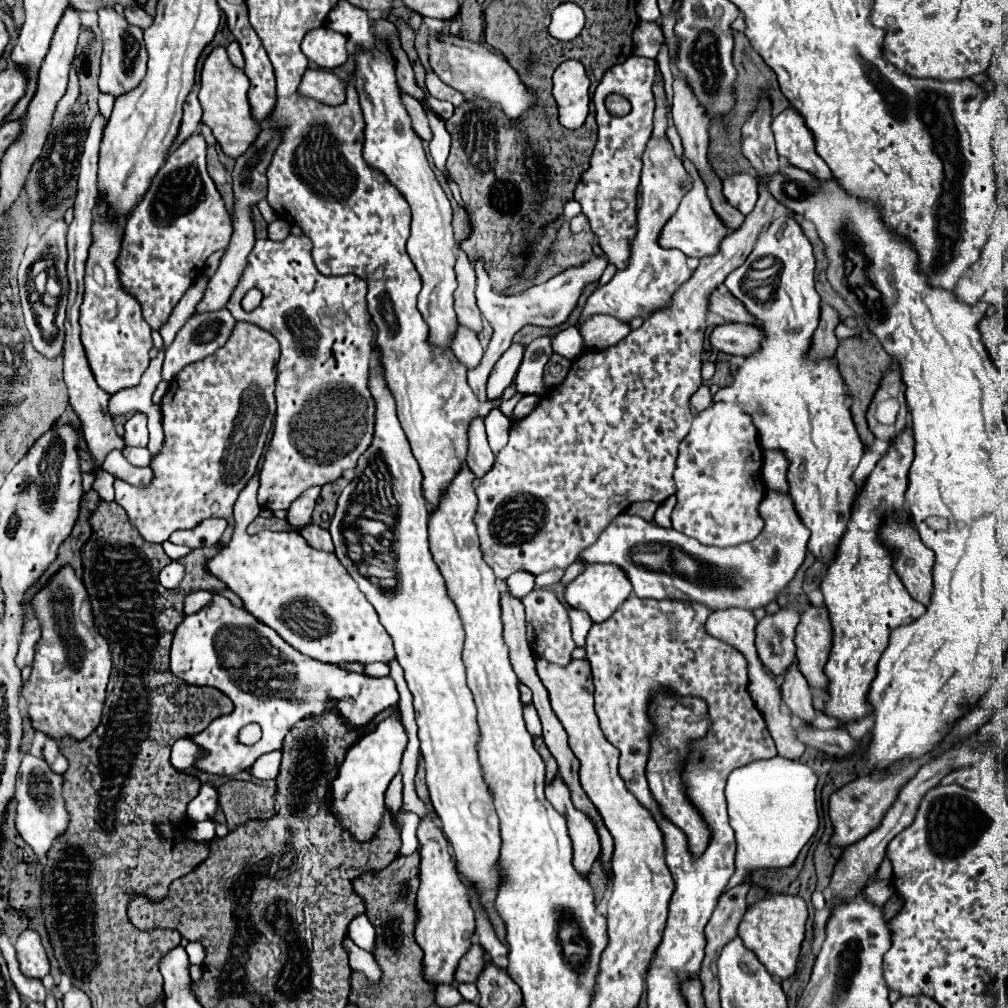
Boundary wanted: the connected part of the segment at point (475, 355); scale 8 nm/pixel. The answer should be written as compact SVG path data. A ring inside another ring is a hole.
M459 327L457 329L457 337L453 341L453 353L455 357L467 367L467 369L475 369L481 363L483 357L483 347L477 339L477 335L473 331L469 331L467 327Z

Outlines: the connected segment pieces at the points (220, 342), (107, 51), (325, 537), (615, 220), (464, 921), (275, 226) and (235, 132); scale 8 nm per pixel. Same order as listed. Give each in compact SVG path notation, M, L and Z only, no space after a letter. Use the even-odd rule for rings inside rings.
M227 309L223 311L213 311L207 315L193 315L181 329L179 335L175 337L175 341L171 343L171 347L165 353L165 361L163 361L163 379L171 381L185 365L195 363L199 359L205 359L207 355L215 353L219 347L223 347L227 343L227 339L233 333L235 327L235 319L231 317L231 313Z
M115 9L99 11L99 29L103 35L103 57L101 57L101 79L99 89L105 93L113 93L115 97L131 91L145 77L147 71L147 51L143 43L143 31L127 23L125 17L117 15Z
M309 525L309 527L301 529L301 535L303 535L303 537L305 537L305 541L307 541L311 547L315 547L315 549L329 551L329 553L333 553L333 551L335 551L329 531L321 529L319 525Z
M631 55L625 62L611 67L607 71L593 95L597 107L597 125L599 139L597 147L591 155L591 167L583 173L579 187L575 189L575 201L581 205L587 215L593 233L599 239L599 247L605 251L607 259L615 263L615 267L623 267L627 261L629 241L635 237L635 207L637 207L637 185L641 177L641 155L651 137L653 129L653 113L655 113L655 97L653 97L653 81L655 81L655 61L646 57ZM611 93L623 95L631 103L631 113L625 117L613 117L605 107L605 97ZM613 199L623 199L627 207L623 211L613 209Z
M421 819L417 829L419 839L419 891L417 891L417 911L419 923L415 925L415 941L423 949L423 979L433 985L453 983L455 981L455 967L459 959L471 947L473 931L475 931L475 915L469 905L467 887L461 883L455 863L449 855L449 843L439 827L439 819Z
M277 219L277 221L273 221L273 223L269 225L269 237L271 237L273 241L287 239L287 235L291 235L291 225L289 225L289 223Z
M215 47L203 63L199 101L203 107L203 123L211 127L217 143L233 159L237 159L255 141L257 131L261 129L251 117L247 89L249 89L249 79L243 73L243 69L237 69L229 61L225 47Z

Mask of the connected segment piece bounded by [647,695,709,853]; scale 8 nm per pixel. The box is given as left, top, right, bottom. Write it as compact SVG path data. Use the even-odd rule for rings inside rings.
M657 695L649 713L651 713L651 719L655 721L655 735L651 739L651 753L647 761L647 779L649 779L651 793L655 801L659 803L663 815L667 815L671 823L675 823L677 827L685 831L691 853L701 853L703 847L707 847L709 831L685 795L685 787L681 783L681 761L685 759L689 751L689 741L701 739L707 733L707 727L709 727L707 707L701 699L695 699L695 697Z

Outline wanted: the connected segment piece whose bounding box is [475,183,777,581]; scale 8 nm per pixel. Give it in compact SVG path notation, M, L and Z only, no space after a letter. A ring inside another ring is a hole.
M759 183L759 201L745 217L743 225L723 239L719 255L701 259L691 279L675 293L671 311L657 311L651 319L627 335L627 339L603 351L585 351L571 363L567 379L541 395L539 405L527 419L513 421L509 443L495 457L495 465L477 481L479 499L475 525L481 539L485 561L499 581L511 573L525 569L543 573L555 567L569 567L583 549L591 547L601 531L635 501L663 503L675 493L673 471L677 447L689 433L693 423L691 395L701 385L701 351L707 329L709 295L725 281L725 277L745 263L765 225L775 219L777 199L769 193L767 183Z

